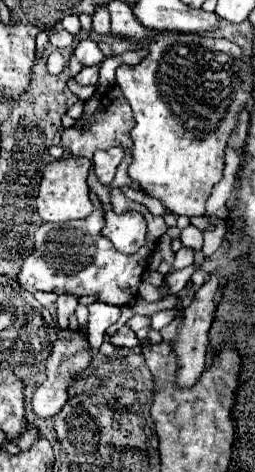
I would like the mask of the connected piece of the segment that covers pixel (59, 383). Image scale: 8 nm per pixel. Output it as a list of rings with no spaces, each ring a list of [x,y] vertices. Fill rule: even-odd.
[[[80,330],[58,334],[58,340],[52,346],[52,354],[46,362],[48,378],[42,386],[36,388],[36,394],[34,394],[34,400],[32,400],[32,412],[40,418],[48,418],[48,416],[58,414],[62,410],[62,406],[66,404],[70,382],[74,382],[76,376],[80,376],[90,366],[90,360],[92,360],[92,352],[90,352],[86,334],[82,334]]]

